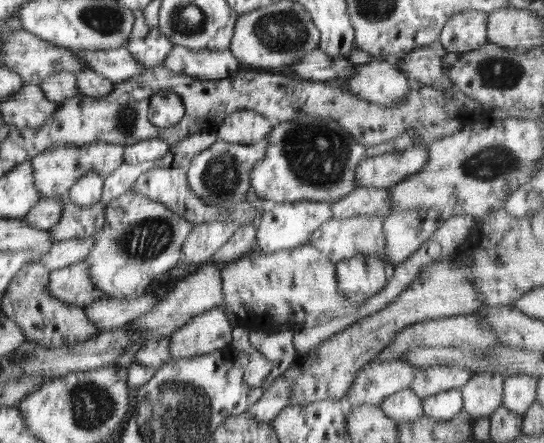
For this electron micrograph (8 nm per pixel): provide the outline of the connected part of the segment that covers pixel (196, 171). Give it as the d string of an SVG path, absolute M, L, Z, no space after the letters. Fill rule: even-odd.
M221 139L216 140L209 149L200 151L192 159L187 171L188 187L208 205L225 207L228 211L237 208L242 201L246 201L247 193L251 189L250 180L253 166L266 156L265 142L251 145L237 145Z

